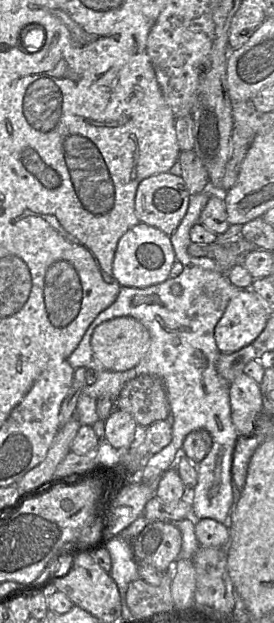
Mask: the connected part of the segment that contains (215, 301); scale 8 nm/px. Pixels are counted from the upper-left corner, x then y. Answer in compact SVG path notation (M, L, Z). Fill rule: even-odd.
M208 182L204 191L190 195L186 214L176 230L170 235L175 258L183 265L183 271L181 274L175 278L169 277L159 284L146 288L121 287L114 303L98 314L87 328L77 348L66 360L74 369L79 367L97 369L98 365L94 360L91 348L91 337L95 328L108 320L120 317L132 317L146 327L150 334L150 347L145 356L135 367L126 371L99 370L97 372L96 382L92 385L86 385L78 399L76 407L77 419L81 425L92 426L99 419L96 408L97 399L101 397L109 397L112 401L115 401L118 398L121 389L128 381L143 374L154 375L161 378L165 385L170 406L172 440L161 451L146 459L144 467L141 470L141 482L158 482L161 475L169 468L173 467L179 455L182 454L182 444L185 437L192 431L206 430L211 436L212 447L206 457L197 464L197 483L192 490L187 490L187 493L192 505L192 515L195 520L210 518L217 522L224 523L227 517L231 516L232 508L234 506L231 468L233 452L239 436L231 418L229 396L230 384L217 371L217 360L221 353L216 345L214 329L224 314L230 300L241 290L246 288L240 288L231 284L225 273L216 270L216 261L213 259L207 257L193 257L189 255L187 251L188 246L191 243L189 236L190 229L194 224L199 222L201 212L213 193L214 191ZM175 283L182 286L182 293L178 296L174 296L171 293L171 286Z

